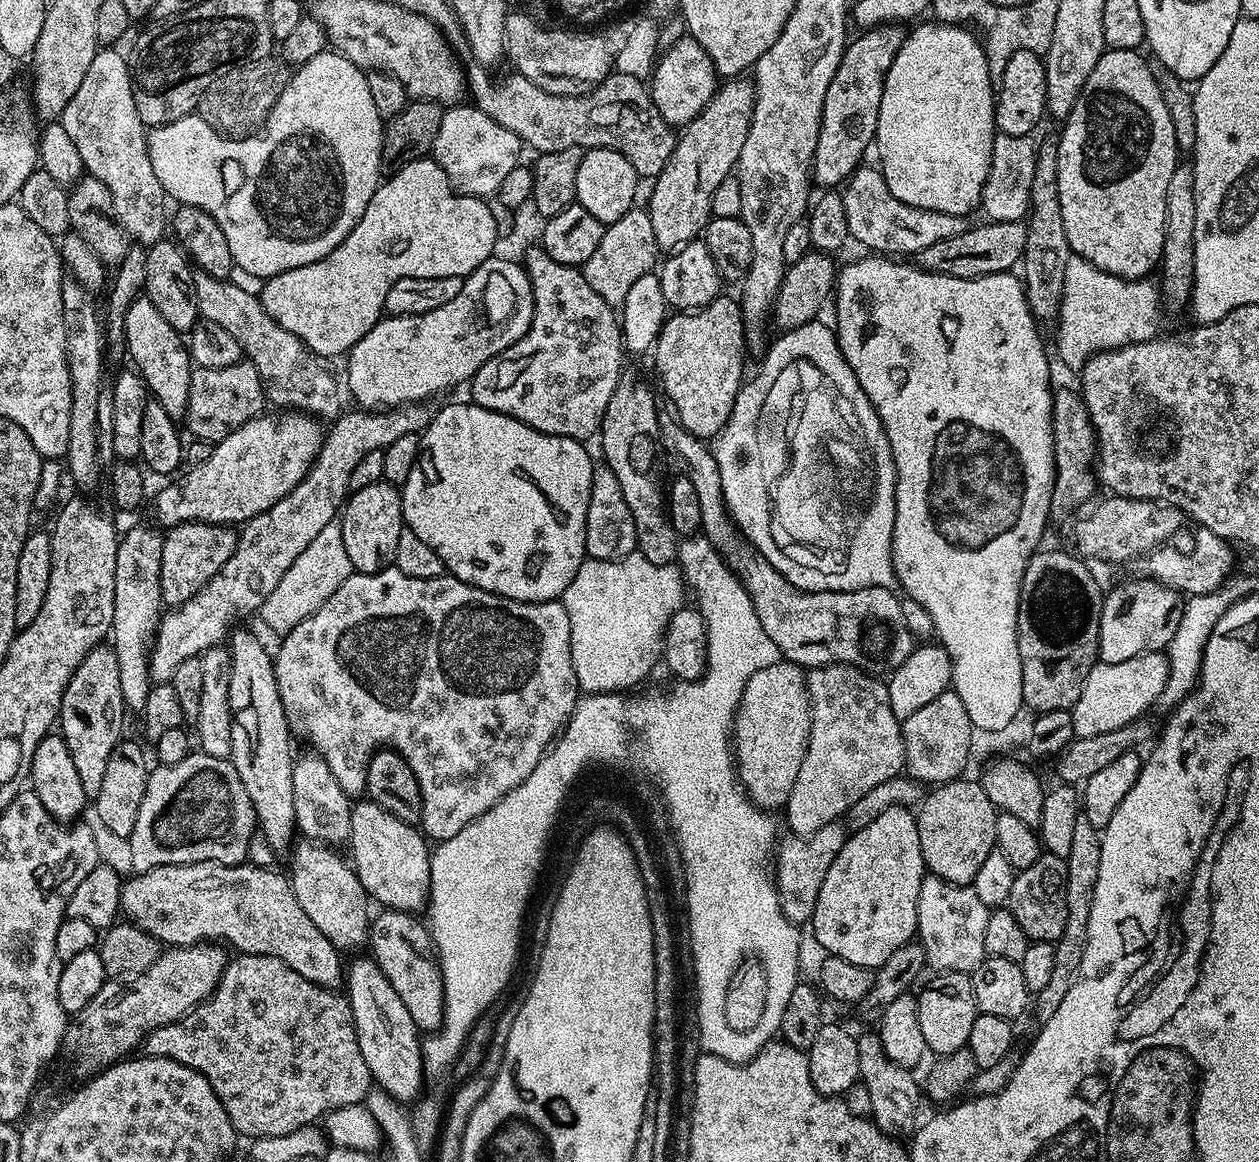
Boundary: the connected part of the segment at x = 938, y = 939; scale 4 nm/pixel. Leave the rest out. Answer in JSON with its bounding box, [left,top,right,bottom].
[916,874,990,974]

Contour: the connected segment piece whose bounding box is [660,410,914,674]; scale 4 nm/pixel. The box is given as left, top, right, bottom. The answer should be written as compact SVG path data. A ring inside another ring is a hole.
M671 411L660 412L660 443L662 452L676 463L676 472L690 478L694 490L698 493L698 502L702 506L702 522L700 532L703 539L709 540L716 551L724 557L728 567L736 573L741 584L750 594L754 602L754 610L758 614L758 622L762 622L762 630L770 634L770 642L778 646L781 657L789 664L798 664L801 668L825 668L827 664L848 664L851 668L869 674L891 674L896 668L906 662L914 649L914 637L907 629L906 621L902 618L901 597L890 588L863 588L853 592L843 590L813 590L803 592L795 583L789 582L762 556L757 549L749 544L736 527L728 507L724 505L722 480L718 475L718 464L714 462L712 449L705 441L690 434L680 425L679 420Z

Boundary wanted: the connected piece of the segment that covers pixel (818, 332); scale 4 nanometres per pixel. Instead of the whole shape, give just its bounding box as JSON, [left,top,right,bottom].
[714,319,896,464]

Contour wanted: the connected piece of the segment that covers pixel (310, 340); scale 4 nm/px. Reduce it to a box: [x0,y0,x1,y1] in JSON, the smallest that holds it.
[258,160,498,357]

